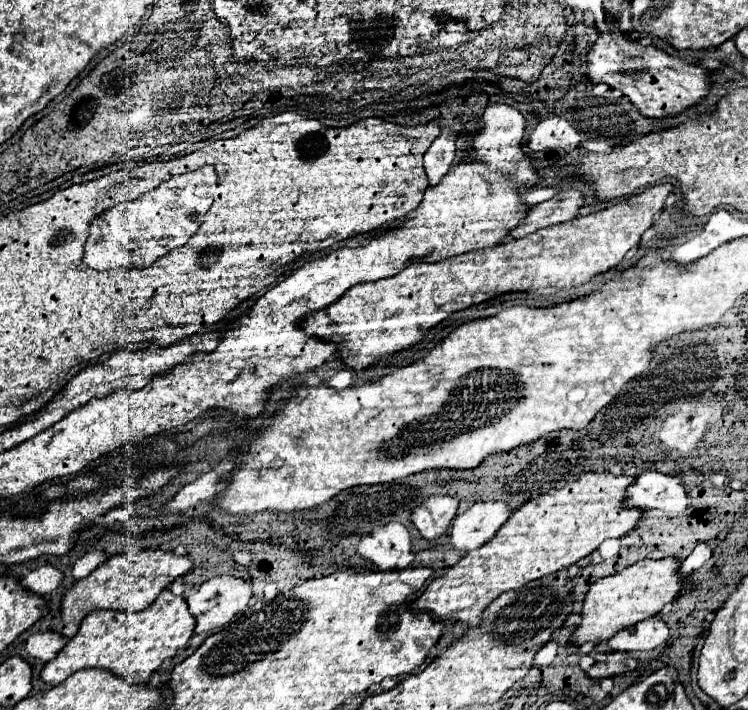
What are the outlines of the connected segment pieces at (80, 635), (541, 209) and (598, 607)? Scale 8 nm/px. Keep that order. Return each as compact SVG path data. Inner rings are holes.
M164 589L158 599L146 607L144 611L128 613L128 611L92 611L80 625L78 633L64 645L64 649L44 665L42 669L42 681L48 685L58 685L64 679L68 679L72 673L88 667L98 667L98 669L108 669L112 673L118 673L120 677L132 681L132 683L148 683L150 675L166 661L176 655L180 647L188 643L188 639L194 633L194 617L188 611L188 605L184 597L172 595L170 589Z
M574 189L560 191L552 199L530 207L524 221L520 225L516 225L514 229L510 229L508 235L514 239L520 239L542 227L570 221L572 217L576 217L576 211L582 207L582 203L584 203L584 199L578 191L574 191Z
M674 557L638 561L628 569L624 569L622 573L602 577L590 587L586 595L582 623L572 633L572 643L574 645L606 643L618 631L634 627L636 623L658 615L664 609L664 605L674 601L686 589L688 589L688 579L680 577L680 563Z

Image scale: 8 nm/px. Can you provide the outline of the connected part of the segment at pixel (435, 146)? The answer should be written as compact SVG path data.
M442 129L440 137L430 145L430 149L424 155L424 169L428 175L430 185L438 185L442 177L448 173L450 165L456 157L456 135L452 135L450 129Z

